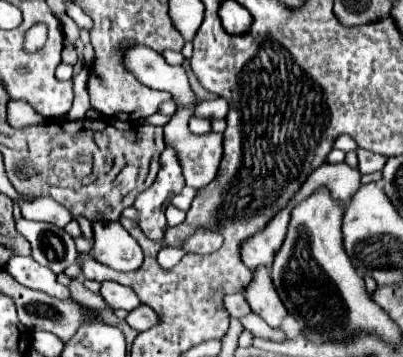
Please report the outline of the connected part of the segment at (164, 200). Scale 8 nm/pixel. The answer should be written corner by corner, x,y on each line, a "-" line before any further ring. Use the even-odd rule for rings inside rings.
171,146
163,150
159,162
161,170
157,174
157,180
145,192
141,192
133,204
139,210
139,226
143,228
147,238
155,242
161,242
163,230
167,230
167,218
163,210
185,186
179,158
175,156
175,150

